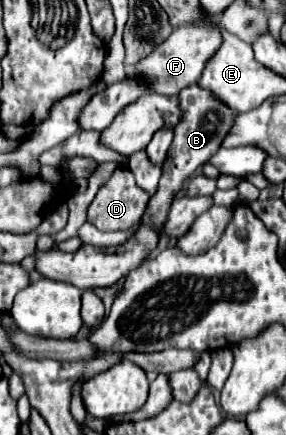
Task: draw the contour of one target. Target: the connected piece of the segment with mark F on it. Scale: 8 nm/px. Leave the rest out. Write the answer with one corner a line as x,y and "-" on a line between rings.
177,27
161,45
157,45
145,59
135,65
135,77
143,79
151,93
173,97
181,89
197,83
205,61
221,45
219,27

